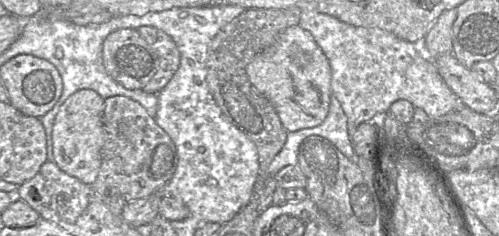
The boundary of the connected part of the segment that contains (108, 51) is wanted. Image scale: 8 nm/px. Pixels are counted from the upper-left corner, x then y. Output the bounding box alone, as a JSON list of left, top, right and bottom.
[102,28,159,90]

